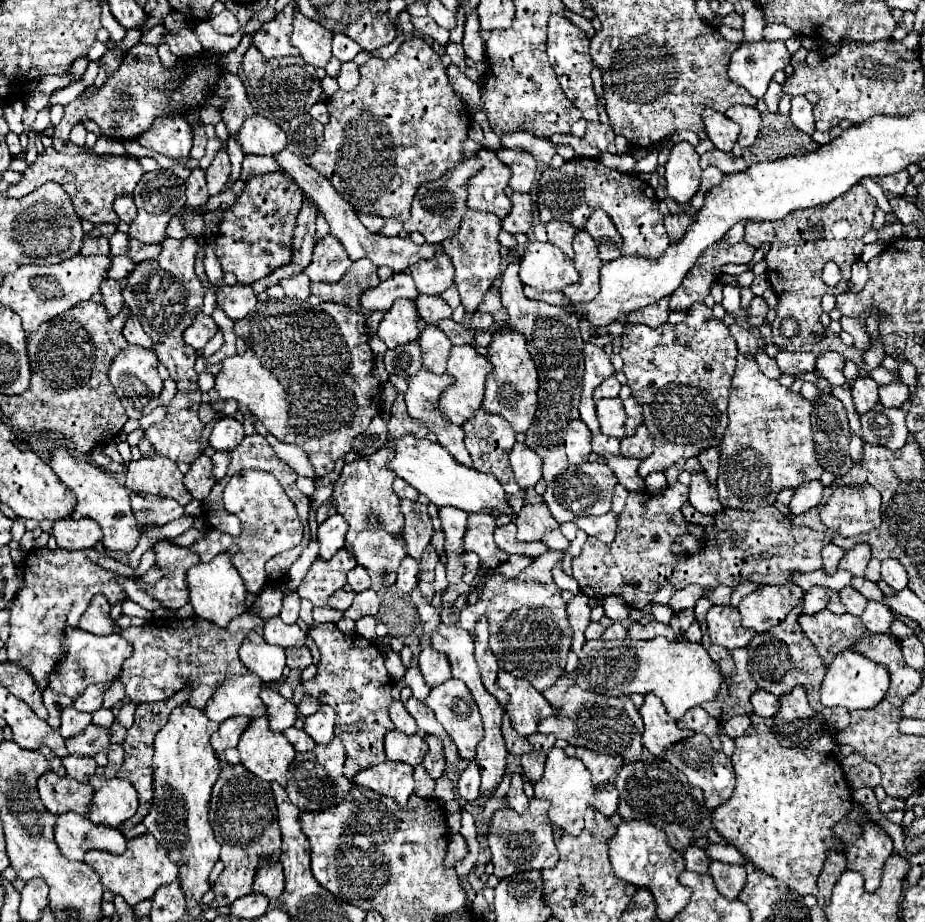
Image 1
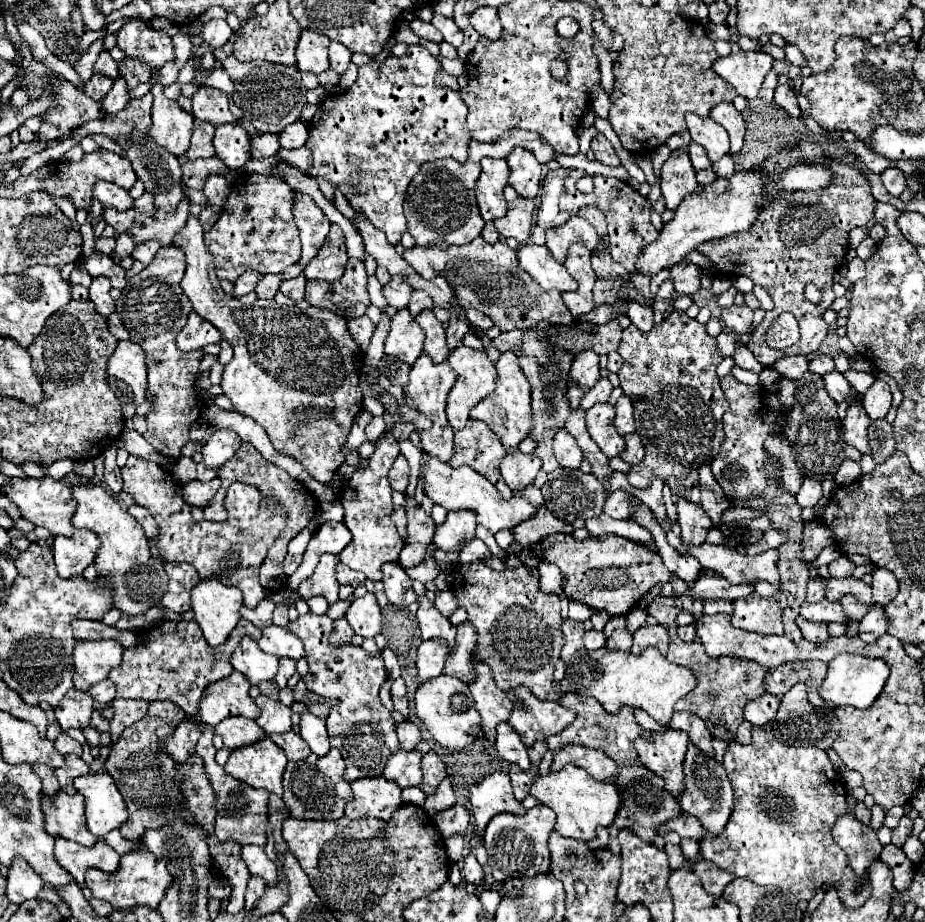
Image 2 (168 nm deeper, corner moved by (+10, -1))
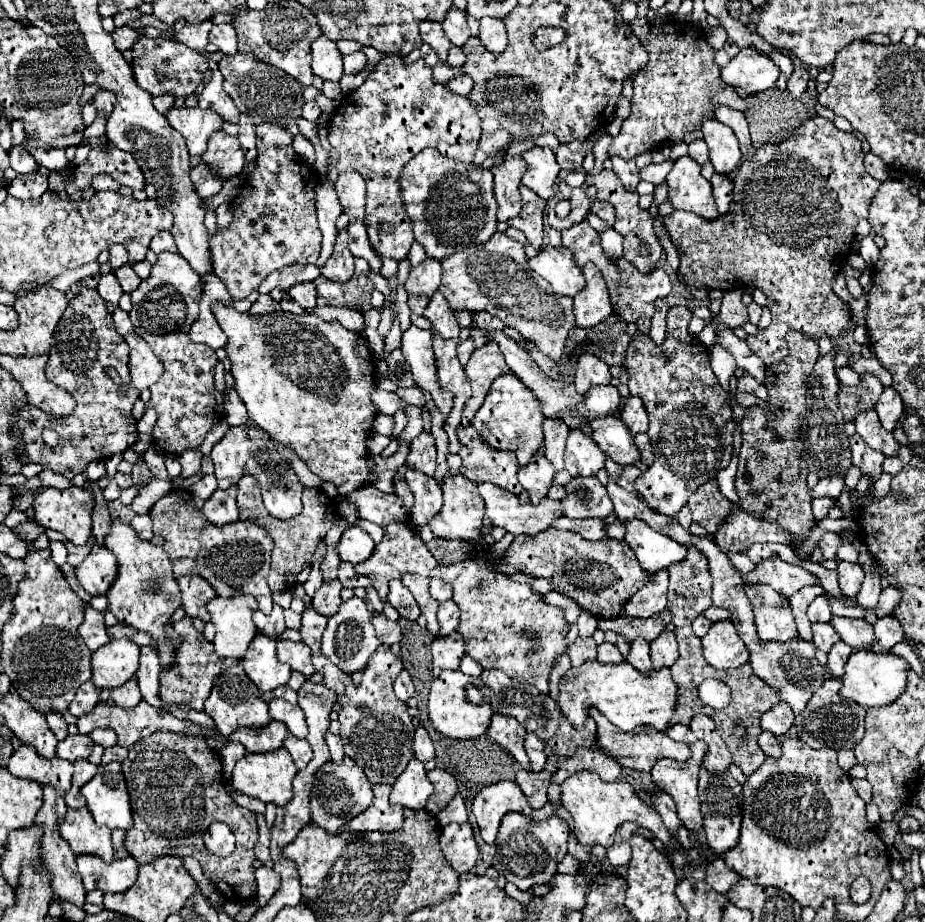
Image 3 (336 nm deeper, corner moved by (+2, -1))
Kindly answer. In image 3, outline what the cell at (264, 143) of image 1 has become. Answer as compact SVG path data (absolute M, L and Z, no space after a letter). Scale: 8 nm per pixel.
M217 131L209 137L209 147L203 153L203 161L221 177L239 175L245 165L245 153L237 137L227 135L225 131Z

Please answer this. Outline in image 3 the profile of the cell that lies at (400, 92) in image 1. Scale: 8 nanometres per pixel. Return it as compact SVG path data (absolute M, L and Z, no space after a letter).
M387 55L383 57L373 73L365 79L361 87L347 93L341 105L335 109L335 113L329 119L329 143L337 151L337 171L355 169L367 183L367 233L371 239L373 249L381 257L391 257L395 261L401 261L407 257L413 239L413 221L405 213L405 205L401 201L401 169L425 147L437 149L441 155L447 155L451 159L471 163L473 155L477 151L477 141L481 133L481 119L471 105L469 97L457 95L449 91L445 85L433 81L433 69L421 59L415 63L405 63L399 55Z

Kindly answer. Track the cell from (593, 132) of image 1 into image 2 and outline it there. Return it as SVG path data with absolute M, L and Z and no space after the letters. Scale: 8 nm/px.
M599 133L599 135L593 139L591 149L593 149L597 161L601 161L601 163L605 163L605 165L609 165L609 167L619 167L619 165L621 165L619 157L617 157L617 153L615 153L615 149L613 149L613 145L609 143L609 139L607 139L605 135Z

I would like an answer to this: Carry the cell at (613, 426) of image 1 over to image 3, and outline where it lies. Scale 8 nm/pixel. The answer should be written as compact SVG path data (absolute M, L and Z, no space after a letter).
M599 417L591 421L593 425L593 439L605 451L613 461L621 465L633 465L639 461L639 451L633 441L633 435L629 433L627 425L621 421L621 417Z

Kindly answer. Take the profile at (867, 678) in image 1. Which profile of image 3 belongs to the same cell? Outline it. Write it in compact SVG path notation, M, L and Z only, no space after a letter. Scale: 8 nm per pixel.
M853 651L851 657L847 659L845 665L845 675L843 675L843 687L839 689L839 695L845 699L851 699L859 703L861 707L883 707L893 703L903 691L905 691L905 681L907 681L907 661L897 657L897 655L887 655L887 653L873 653L873 651Z

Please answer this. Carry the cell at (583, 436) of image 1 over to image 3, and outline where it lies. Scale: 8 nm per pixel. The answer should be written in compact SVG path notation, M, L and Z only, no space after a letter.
M571 429L565 447L565 469L571 475L595 475L603 469L605 455L597 447L597 443L585 437L581 431Z

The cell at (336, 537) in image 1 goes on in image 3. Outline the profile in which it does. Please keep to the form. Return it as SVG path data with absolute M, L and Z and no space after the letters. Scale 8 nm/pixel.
M351 525L343 531L339 543L335 545L341 561L349 561L349 563L361 563L369 557L369 553L373 553L373 539L359 529L357 525Z

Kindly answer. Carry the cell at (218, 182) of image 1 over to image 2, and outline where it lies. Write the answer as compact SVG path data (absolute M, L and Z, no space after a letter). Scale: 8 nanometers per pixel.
M209 175L207 183L205 183L205 189L203 189L209 205L213 207L221 207L229 195L229 185L227 185L227 179L221 177L221 175Z

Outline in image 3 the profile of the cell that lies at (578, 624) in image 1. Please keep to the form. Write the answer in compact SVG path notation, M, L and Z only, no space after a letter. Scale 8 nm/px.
M577 637L569 647L567 647L567 655L571 657L571 665L579 667L589 659L597 657L597 643L593 641L593 637Z

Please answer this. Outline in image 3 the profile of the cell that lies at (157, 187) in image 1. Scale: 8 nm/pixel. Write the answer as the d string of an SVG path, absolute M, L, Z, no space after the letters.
M113 245L113 247L109 247L109 253L111 253L111 257L109 257L111 269L119 269L119 267L127 265L129 253L127 253L127 249L125 249L123 245Z

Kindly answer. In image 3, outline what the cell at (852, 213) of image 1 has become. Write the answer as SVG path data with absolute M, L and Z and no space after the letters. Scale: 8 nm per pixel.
M813 117L799 125L793 137L779 145L763 145L741 161L733 179L733 201L723 217L705 221L685 211L673 211L671 217L665 217L665 227L673 243L683 251L679 271L691 285L721 291L733 289L735 285L753 285L771 299L769 311L773 313L773 323L745 339L749 349L763 357L765 365L783 361L789 355L785 345L789 329L797 329L813 341L819 341L823 335L829 339L841 337L851 323L849 307L833 293L831 283L851 255L855 227L859 219L869 217L869 205L881 187L881 181L865 171L863 157L861 141L853 133L835 129L835 125L823 117Z

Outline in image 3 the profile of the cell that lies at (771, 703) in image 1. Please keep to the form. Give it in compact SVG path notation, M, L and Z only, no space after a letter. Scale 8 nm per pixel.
M781 701L761 715L761 727L775 735L785 735L789 731L789 727L793 725L793 717L795 715L789 709L789 705Z

